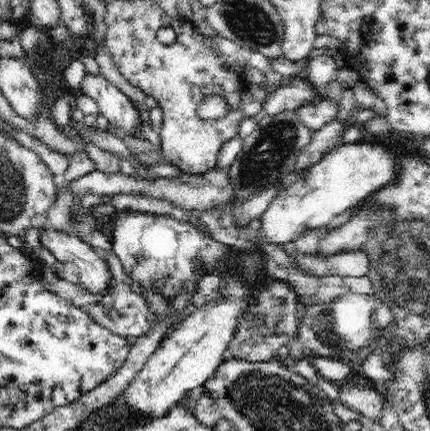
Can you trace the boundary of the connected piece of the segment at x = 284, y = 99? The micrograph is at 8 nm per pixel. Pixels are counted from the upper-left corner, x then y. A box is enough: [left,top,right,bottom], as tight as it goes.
[262,79,314,117]

